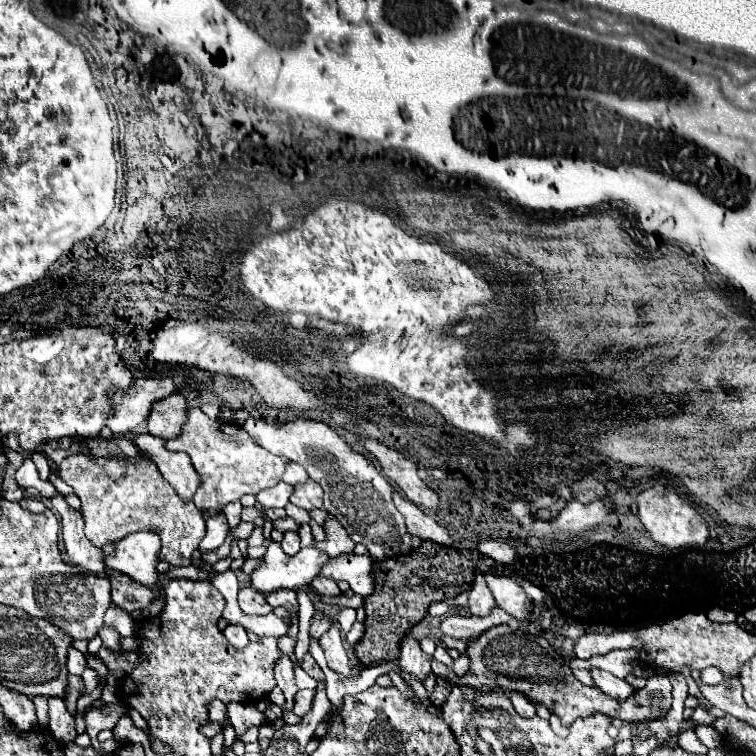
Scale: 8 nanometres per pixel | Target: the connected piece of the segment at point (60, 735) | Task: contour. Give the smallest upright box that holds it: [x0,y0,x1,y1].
[48,698,76,744]

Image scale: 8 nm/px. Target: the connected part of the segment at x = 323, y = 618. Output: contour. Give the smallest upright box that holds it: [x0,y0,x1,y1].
[310,612,332,639]

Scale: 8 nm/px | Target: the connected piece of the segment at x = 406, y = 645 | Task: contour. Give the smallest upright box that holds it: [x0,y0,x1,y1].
[398,638,432,680]

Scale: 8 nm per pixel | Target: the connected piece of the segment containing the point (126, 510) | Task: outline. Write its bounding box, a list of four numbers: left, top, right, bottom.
[58,454,206,566]

